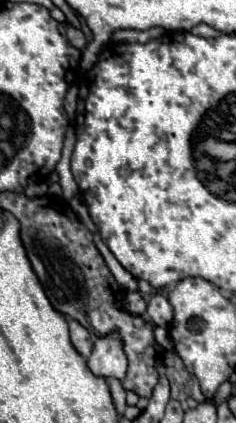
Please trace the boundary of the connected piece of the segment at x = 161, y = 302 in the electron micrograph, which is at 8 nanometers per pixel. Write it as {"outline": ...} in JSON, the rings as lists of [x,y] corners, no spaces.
{"outline":[[[154,293],[154,295],[150,297],[146,315],[152,319],[154,325],[158,325],[158,327],[168,327],[168,325],[172,323],[172,305],[168,303],[166,297],[162,297],[160,293]]]}

